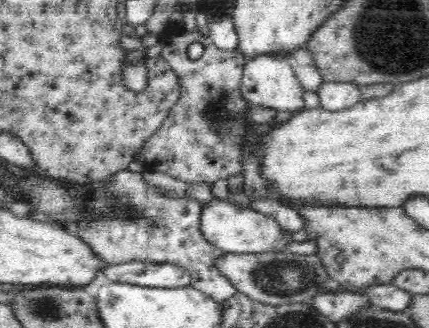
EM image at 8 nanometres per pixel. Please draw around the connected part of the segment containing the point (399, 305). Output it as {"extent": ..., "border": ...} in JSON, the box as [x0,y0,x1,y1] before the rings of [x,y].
{"extent":[357,283,413,312],"border":[[[392,283],[368,285],[357,292],[366,295],[371,308],[396,312],[403,312],[413,299],[413,294]]]}

